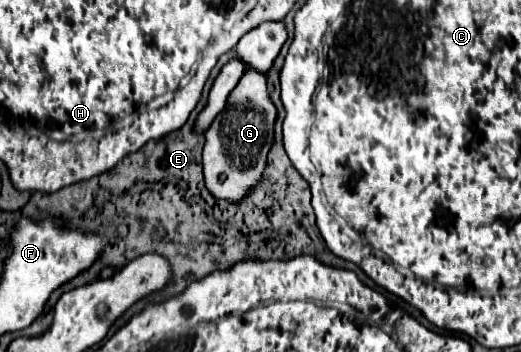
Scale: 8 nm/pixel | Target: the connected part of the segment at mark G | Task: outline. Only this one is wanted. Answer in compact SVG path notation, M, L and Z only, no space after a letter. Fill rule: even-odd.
M248 70L230 92L226 108L206 130L206 144L202 150L204 182L214 198L240 204L258 186L266 168L266 156L274 144L276 114L276 106L268 94L266 74Z

